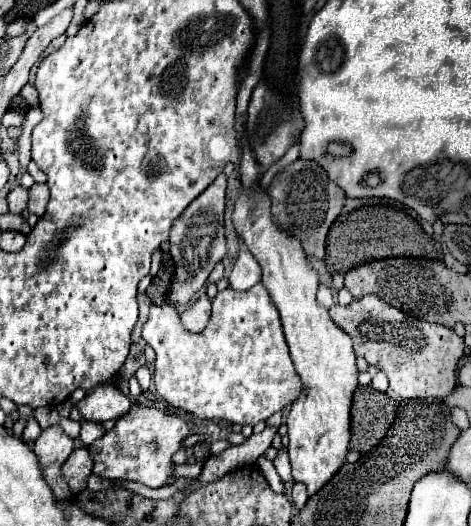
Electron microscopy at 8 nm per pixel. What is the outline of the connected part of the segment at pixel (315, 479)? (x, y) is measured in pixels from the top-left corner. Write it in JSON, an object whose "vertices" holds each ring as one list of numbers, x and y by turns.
{"vertices":[[242,134,240,142,242,190,236,200,232,222,238,238,246,244,246,248,262,268,262,284,270,292,270,298,278,308,292,362,298,376,302,378,302,394,290,406,286,426,290,436,288,452,292,478,294,482,304,482,311,497,334,476,336,470,340,470,348,452,350,404,352,392,358,386,356,356,350,336,330,320,328,308,320,306,316,300,316,290,320,286,318,272,304,256,300,240,284,236,284,232,280,232,280,228,276,228,276,222,272,220,272,212,268,208,268,192,260,188,262,170,252,156,252,148,248,148,246,134]]}

